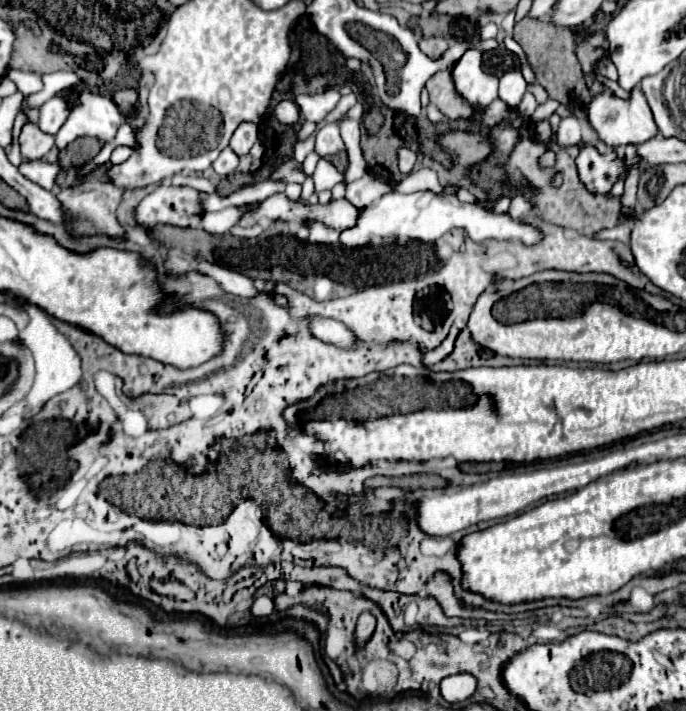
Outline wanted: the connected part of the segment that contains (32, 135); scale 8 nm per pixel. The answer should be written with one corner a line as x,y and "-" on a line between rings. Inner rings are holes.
27,122
19,136
19,144
23,160
41,160
55,146
55,138
49,134
41,134
41,130
37,130
37,124

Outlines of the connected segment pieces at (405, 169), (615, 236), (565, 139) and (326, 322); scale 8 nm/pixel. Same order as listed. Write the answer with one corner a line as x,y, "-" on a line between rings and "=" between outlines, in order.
401,148
401,150
399,150
399,170
401,170
403,174
409,174
409,172
411,172
415,160
417,160
417,154
411,152
409,148
=
617,224
611,230
601,230
601,234
595,234
595,238
601,238
601,240
619,240
623,244
629,244
631,224
=
573,116
563,118
559,122
559,128
557,128
557,144
559,144
559,148
573,146
579,140
581,140
581,126
579,126
577,118
573,118
=
309,316
309,332
327,342
327,344
335,344
339,348
345,350
353,350
359,342
359,338
341,322
333,320
333,318
323,318
323,316

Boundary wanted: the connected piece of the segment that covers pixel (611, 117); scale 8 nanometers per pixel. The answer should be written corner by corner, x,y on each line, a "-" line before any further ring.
635,88
631,92
629,100
621,100
621,98
613,96
609,90
605,90
603,94
593,98
593,102
589,104
587,114
589,114
589,122
597,130
599,138
611,148
625,146
625,144
635,144
637,146
637,144
643,144
643,142
657,136
657,124
653,120
653,114
649,110
649,104
645,100
645,96
641,94
639,88

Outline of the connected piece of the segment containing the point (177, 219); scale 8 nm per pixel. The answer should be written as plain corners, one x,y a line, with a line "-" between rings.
165,182
139,202
137,224
145,226
147,230
157,222
181,228
197,228
201,214
197,190
189,186
171,186

